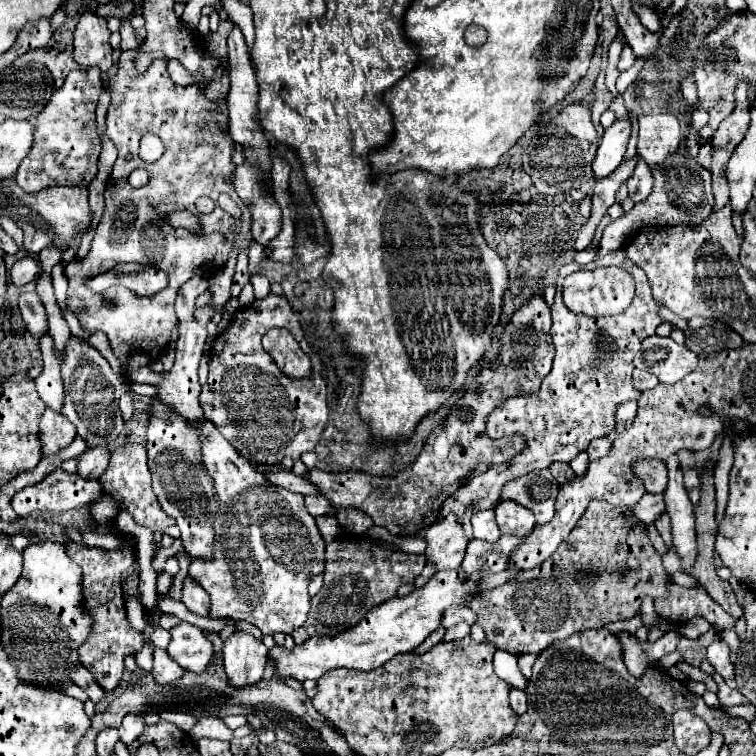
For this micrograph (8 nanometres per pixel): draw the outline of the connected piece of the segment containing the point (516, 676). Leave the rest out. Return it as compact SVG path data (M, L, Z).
M497 650L497 654L493 657L493 667L495 672L513 688L525 690L527 688L527 678L521 674L519 666L517 666L517 656L513 654L505 654L501 650Z

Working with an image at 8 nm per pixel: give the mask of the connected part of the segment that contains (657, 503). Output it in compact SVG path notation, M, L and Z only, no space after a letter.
M643 494L639 504L633 508L633 514L645 524L653 524L657 518L665 514L663 494Z

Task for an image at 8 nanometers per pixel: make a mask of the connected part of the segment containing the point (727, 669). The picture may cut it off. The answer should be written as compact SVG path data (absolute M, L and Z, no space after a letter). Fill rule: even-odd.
M715 640L713 646L709 646L707 650L707 660L713 664L715 672L719 672L725 678L727 686L735 688L735 676L733 676L733 664L729 660L729 652L731 650L723 640Z

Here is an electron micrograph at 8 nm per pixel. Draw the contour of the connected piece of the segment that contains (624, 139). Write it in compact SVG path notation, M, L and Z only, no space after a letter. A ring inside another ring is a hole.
M619 118L605 130L597 156L593 160L593 172L597 178L609 176L621 164L629 138L631 138L631 120L629 118Z

